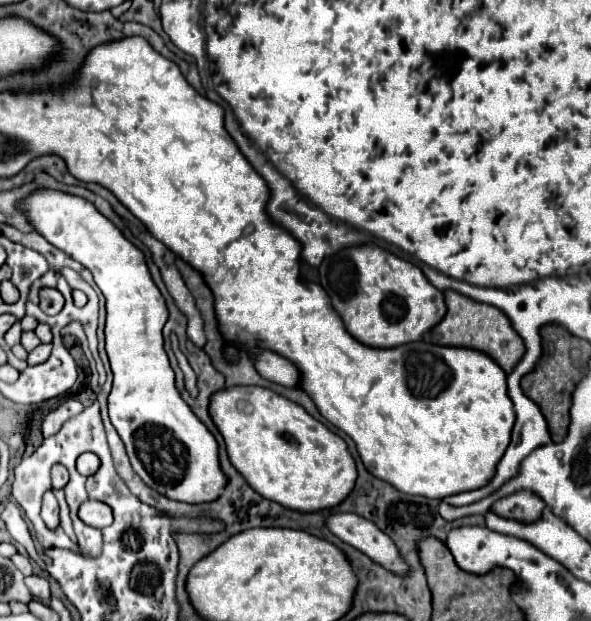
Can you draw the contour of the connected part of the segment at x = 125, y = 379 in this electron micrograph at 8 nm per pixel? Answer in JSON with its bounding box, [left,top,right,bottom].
[21,190,227,504]

